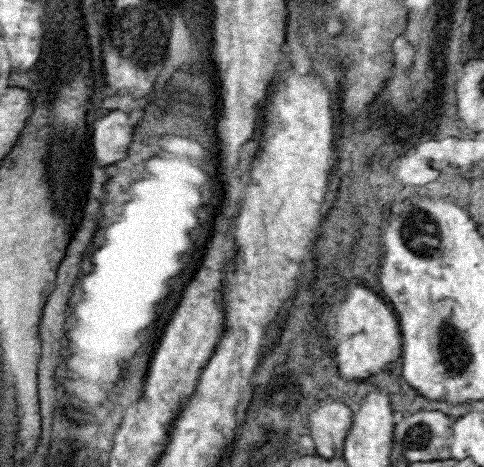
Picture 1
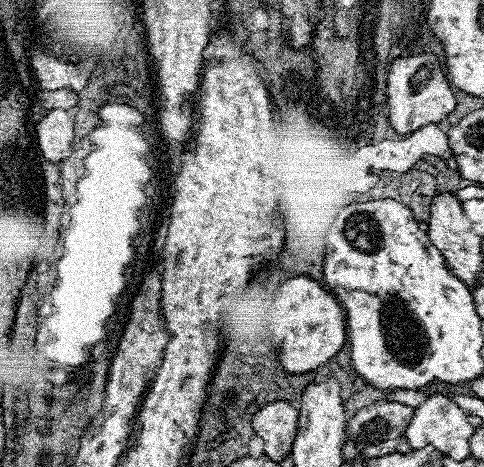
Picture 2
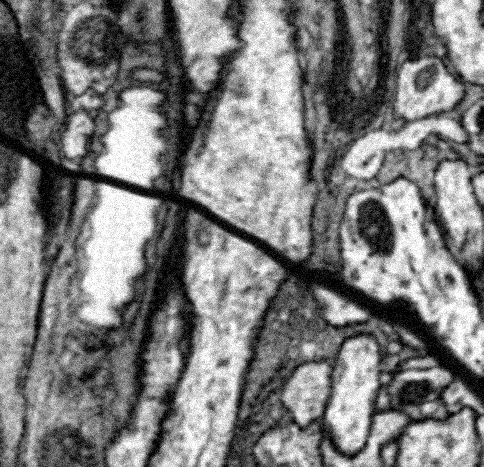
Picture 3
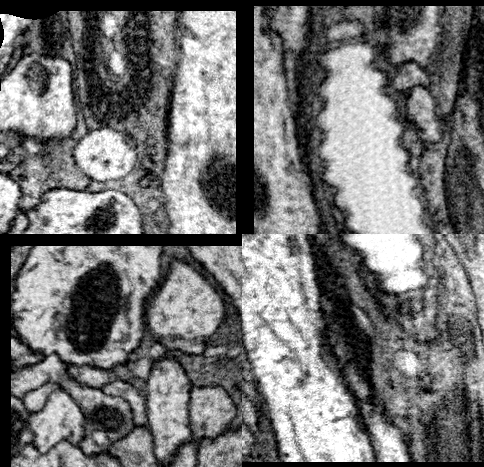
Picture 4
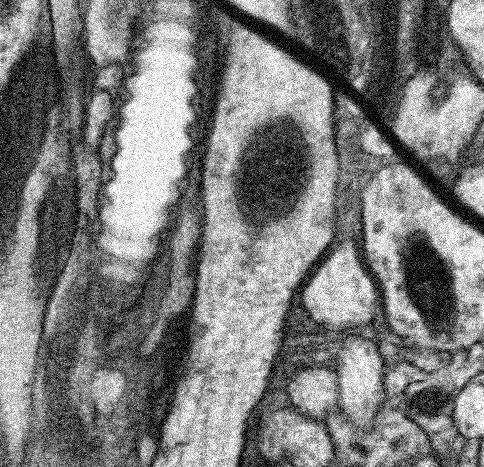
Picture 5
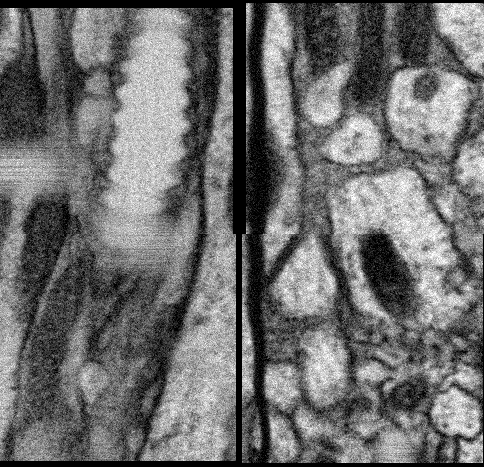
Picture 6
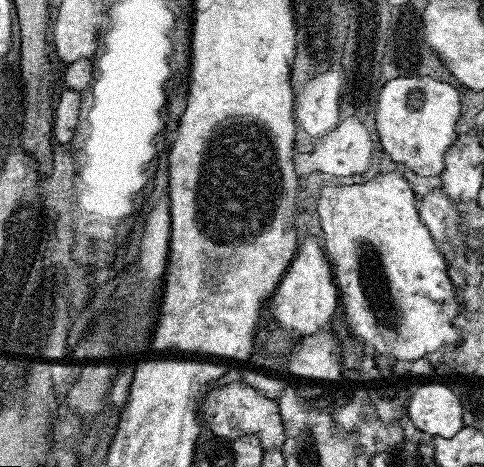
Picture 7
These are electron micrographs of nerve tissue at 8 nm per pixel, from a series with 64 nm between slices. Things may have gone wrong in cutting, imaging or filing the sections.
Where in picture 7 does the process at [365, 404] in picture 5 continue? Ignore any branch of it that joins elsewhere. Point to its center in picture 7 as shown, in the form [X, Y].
[316, 369]

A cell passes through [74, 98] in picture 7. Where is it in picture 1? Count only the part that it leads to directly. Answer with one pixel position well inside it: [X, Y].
[111, 139]

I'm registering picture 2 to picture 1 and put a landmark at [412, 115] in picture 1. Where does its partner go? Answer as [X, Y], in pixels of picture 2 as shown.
[348, 117]

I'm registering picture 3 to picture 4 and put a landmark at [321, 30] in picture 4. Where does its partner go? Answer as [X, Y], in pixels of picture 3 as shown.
[170, 52]

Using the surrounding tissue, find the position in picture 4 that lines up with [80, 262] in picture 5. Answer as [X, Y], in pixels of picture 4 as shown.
[434, 245]

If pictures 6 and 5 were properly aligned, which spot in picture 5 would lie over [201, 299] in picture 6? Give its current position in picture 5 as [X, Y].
[205, 307]

